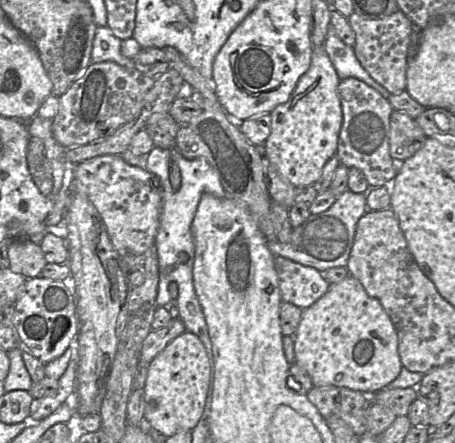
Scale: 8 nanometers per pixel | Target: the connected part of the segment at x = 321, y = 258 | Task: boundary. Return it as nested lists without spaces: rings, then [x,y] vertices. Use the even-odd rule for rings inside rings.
[[[349,189],[336,197],[335,202],[326,211],[310,216],[298,227],[293,228],[288,242],[267,240],[267,246],[274,256],[281,256],[304,266],[324,272],[333,267],[346,267],[354,242],[356,224],[367,211],[365,194]]]

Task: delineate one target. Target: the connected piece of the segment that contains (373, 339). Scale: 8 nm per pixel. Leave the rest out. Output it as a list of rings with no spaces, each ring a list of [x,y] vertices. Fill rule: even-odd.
[[[351,275],[330,284],[327,292],[310,307],[303,309],[294,336],[295,363],[310,375],[314,386],[336,386],[373,394],[385,388],[400,373],[396,329],[380,301],[367,294],[361,282]]]

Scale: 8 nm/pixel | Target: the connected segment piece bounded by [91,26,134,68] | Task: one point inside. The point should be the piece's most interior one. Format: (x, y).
(106, 46)

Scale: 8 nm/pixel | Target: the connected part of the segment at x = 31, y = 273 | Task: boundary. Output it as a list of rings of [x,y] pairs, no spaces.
[[[29,239],[7,241],[9,268],[26,278],[38,277],[47,264],[39,244]]]

